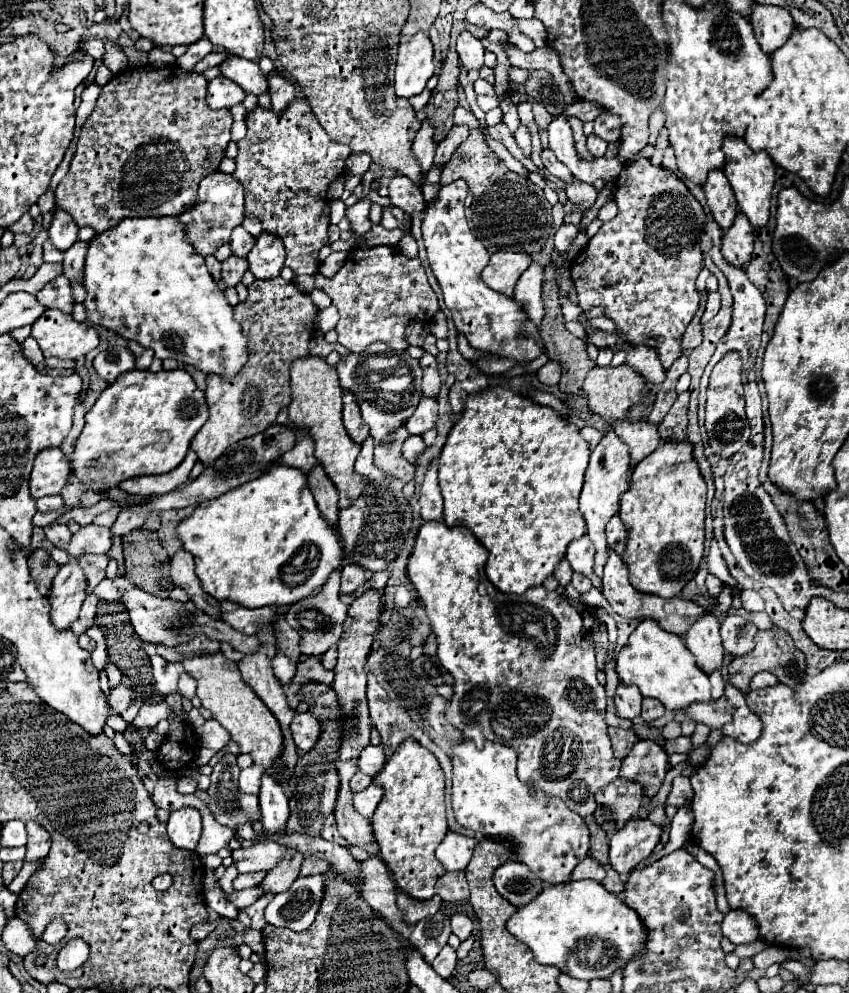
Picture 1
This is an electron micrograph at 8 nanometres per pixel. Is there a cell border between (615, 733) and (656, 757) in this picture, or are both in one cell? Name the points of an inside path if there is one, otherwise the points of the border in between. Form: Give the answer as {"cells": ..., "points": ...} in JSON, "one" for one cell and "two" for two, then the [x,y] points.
{"cells":"two","points":[[622,761],[626,756],[628,756],[630,750],[632,750],[634,744],[636,744],[636,742],[638,742],[639,739]]}

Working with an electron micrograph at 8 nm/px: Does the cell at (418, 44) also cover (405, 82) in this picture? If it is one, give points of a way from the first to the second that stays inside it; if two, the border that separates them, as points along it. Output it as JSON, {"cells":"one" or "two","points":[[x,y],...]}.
{"cells":"one","points":[[410,63]]}

